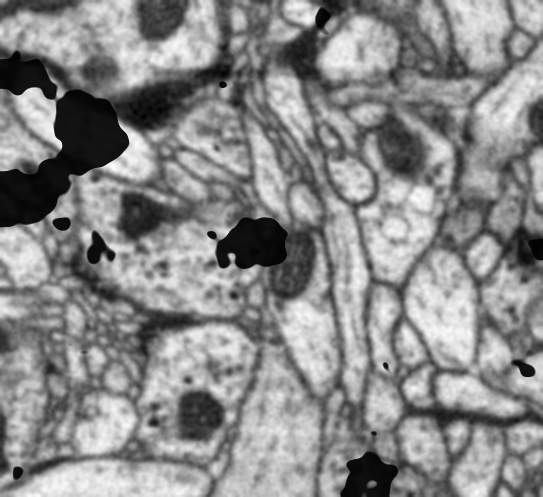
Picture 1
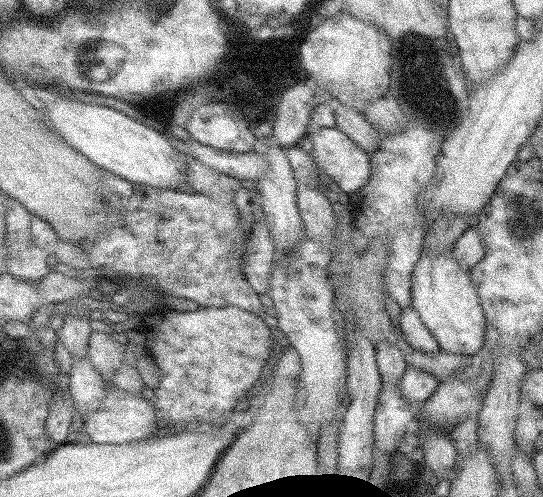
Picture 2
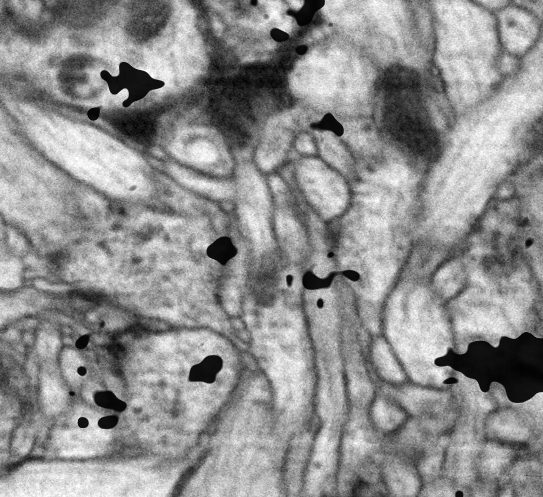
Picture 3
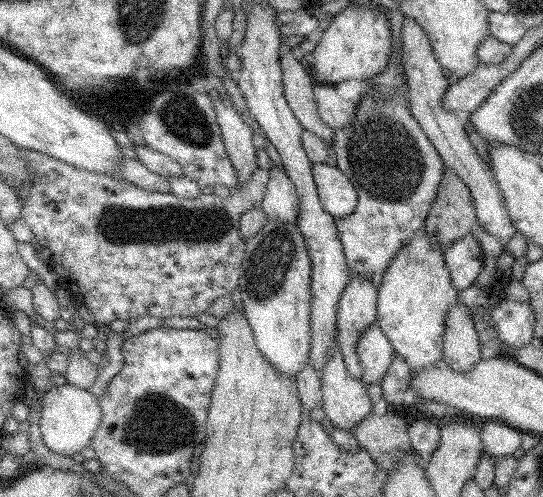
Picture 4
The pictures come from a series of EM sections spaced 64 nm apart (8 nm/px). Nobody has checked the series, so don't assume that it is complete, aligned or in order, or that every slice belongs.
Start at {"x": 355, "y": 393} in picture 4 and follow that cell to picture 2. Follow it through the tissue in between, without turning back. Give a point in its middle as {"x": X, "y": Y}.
{"x": 394, "y": 413}

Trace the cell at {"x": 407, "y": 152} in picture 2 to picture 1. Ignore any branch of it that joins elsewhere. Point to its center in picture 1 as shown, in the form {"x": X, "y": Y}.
{"x": 416, "y": 164}

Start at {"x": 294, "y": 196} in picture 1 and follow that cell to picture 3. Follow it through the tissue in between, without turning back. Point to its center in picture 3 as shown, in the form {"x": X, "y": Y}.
{"x": 293, "y": 235}

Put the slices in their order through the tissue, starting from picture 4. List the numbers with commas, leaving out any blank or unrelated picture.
4, 1, 3, 2

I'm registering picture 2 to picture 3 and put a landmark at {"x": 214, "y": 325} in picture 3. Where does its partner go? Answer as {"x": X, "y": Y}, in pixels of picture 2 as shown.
{"x": 242, "y": 302}

